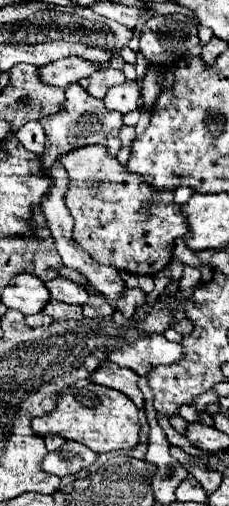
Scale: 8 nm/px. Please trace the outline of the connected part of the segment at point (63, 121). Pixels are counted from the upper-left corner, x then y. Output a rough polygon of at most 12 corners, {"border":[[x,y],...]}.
{"border":[[78,83],[62,109],[40,119],[42,167],[76,147],[104,145],[122,115]]}

